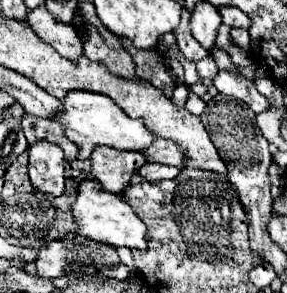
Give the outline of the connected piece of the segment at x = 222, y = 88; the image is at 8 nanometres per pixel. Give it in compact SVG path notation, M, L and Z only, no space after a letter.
M218 71L214 77L214 85L222 95L230 95L236 97L240 101L244 101L256 115L268 109L268 99L264 95L260 95L254 87L254 83L242 75L230 73L230 71Z

